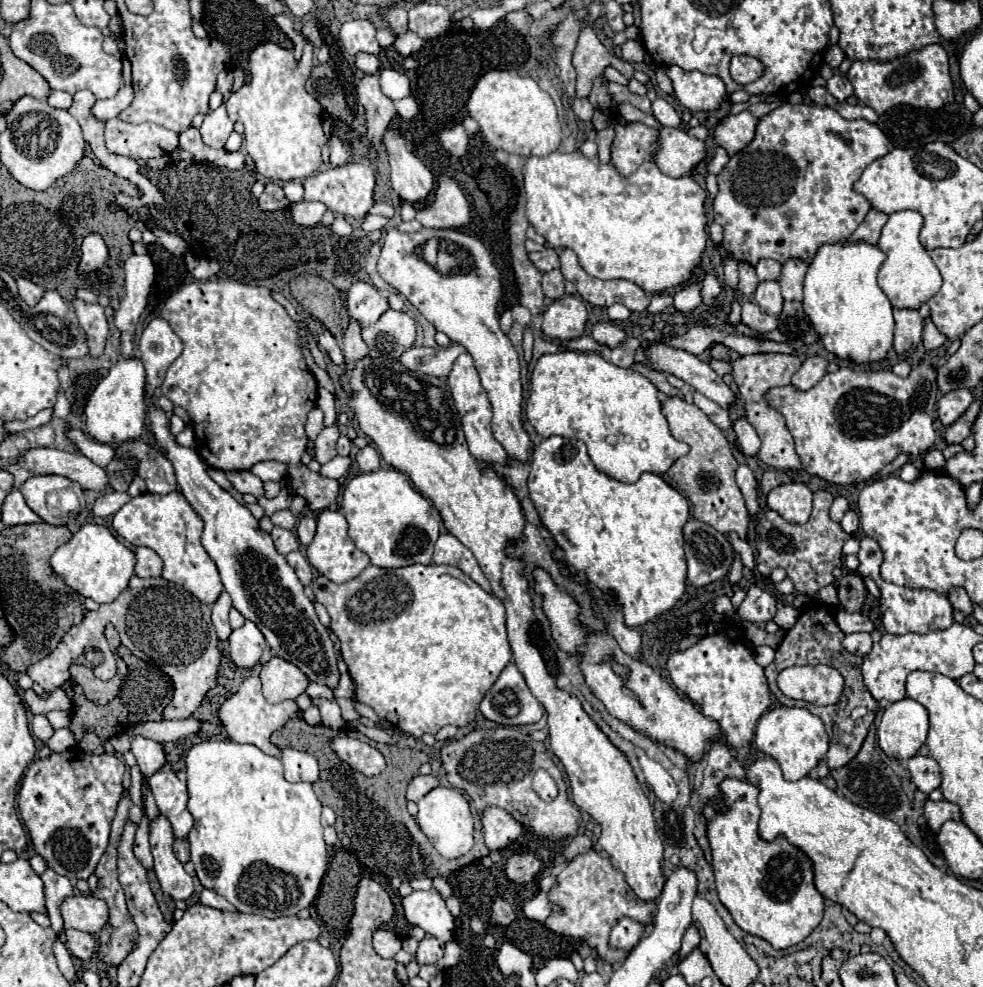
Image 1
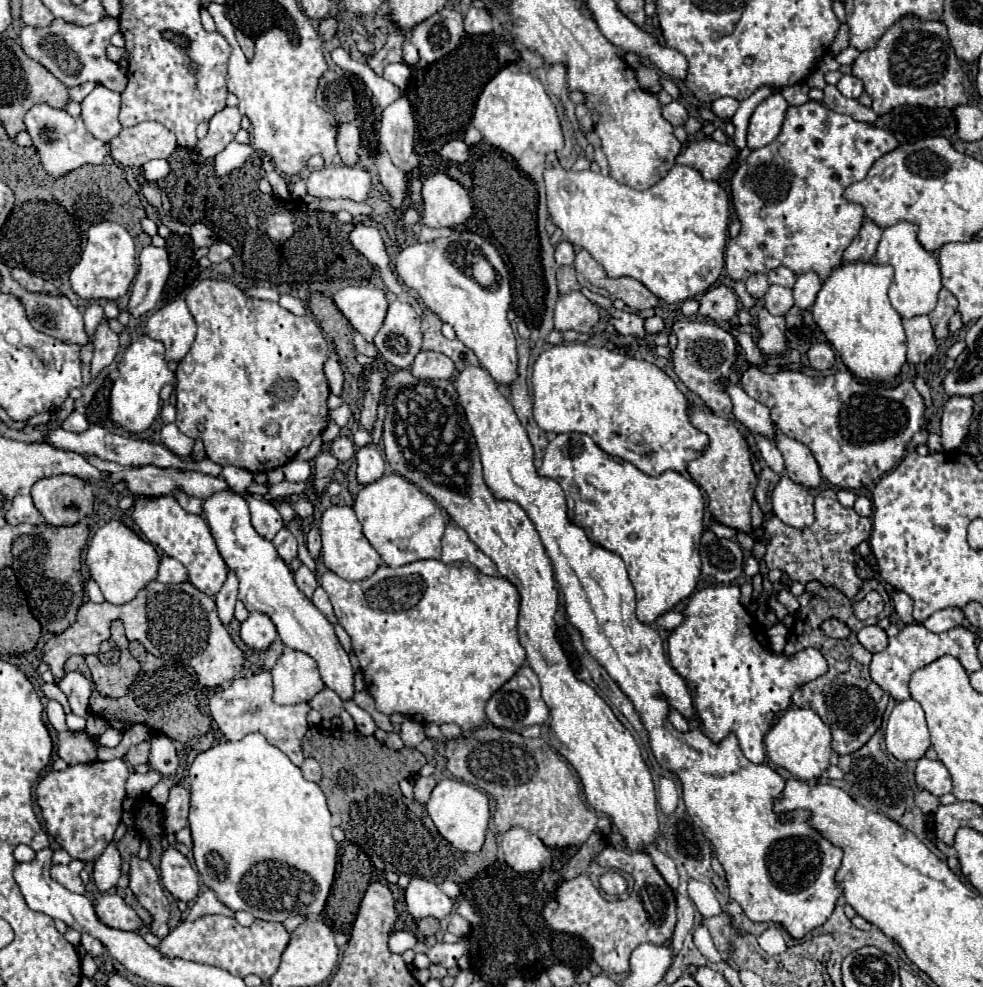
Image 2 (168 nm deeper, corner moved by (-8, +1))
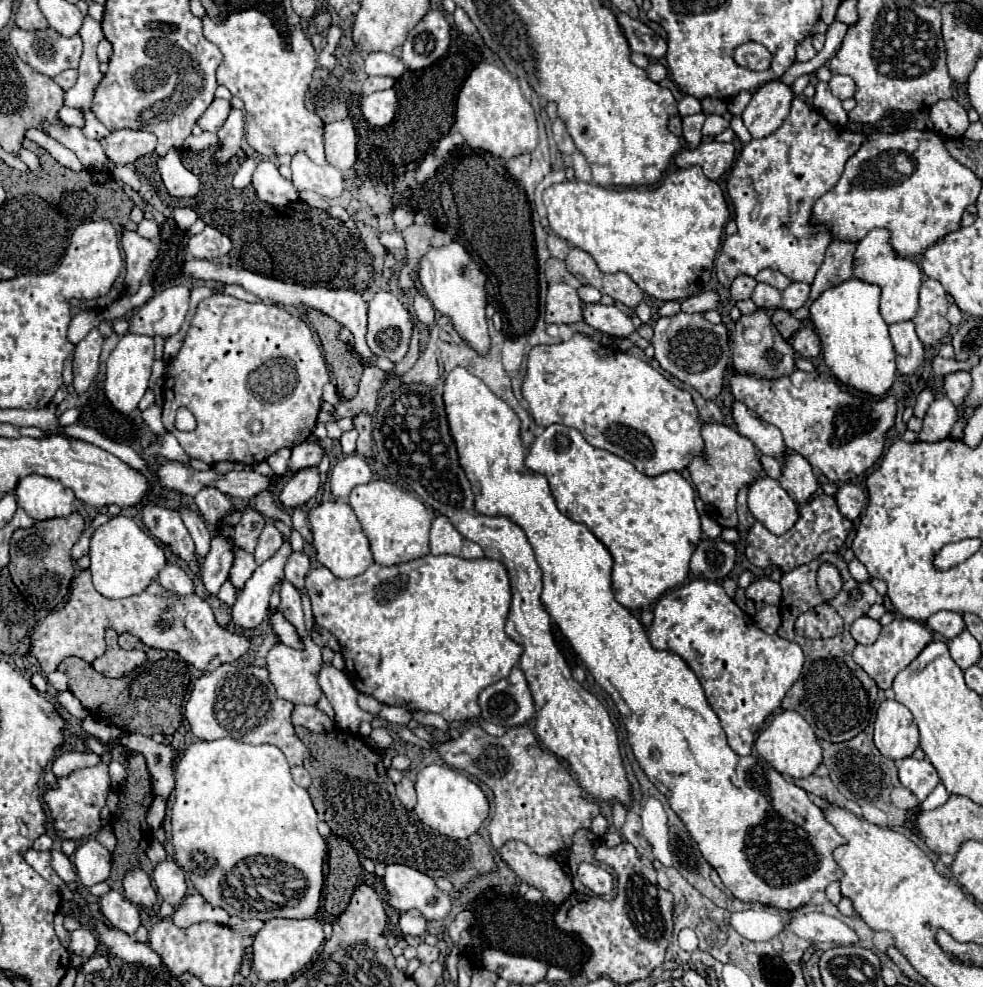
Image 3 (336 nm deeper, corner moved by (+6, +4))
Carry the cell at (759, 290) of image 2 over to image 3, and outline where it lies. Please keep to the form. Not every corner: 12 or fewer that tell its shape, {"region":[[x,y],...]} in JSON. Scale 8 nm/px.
{"region":[[736,277],[730,287],[734,301],[750,299],[756,279]]}

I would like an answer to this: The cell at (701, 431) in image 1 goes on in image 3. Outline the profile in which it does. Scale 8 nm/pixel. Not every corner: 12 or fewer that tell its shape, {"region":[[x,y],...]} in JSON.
{"region":[[706,423],[688,467],[708,515],[736,527],[736,495],[760,479],[750,439]]}

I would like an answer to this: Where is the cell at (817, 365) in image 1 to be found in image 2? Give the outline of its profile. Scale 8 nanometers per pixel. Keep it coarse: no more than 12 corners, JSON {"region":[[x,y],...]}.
{"region":[[826,342],[808,350],[810,368],[818,372],[834,366],[834,350]]}

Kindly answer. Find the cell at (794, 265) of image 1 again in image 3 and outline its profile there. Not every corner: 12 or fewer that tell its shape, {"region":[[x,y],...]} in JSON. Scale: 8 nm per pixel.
{"region":[[792,283],[782,291],[782,307],[796,311],[808,301],[810,285]]}

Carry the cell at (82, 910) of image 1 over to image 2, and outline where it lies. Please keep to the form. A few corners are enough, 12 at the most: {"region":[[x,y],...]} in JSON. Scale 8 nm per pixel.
{"region":[[118,896],[94,900],[96,916],[116,930],[138,930],[142,920]]}

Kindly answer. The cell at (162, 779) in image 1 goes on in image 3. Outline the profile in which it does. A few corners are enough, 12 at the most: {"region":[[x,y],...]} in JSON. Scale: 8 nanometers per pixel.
{"region":[[154,799],[148,809],[148,825],[160,829],[166,803]]}

